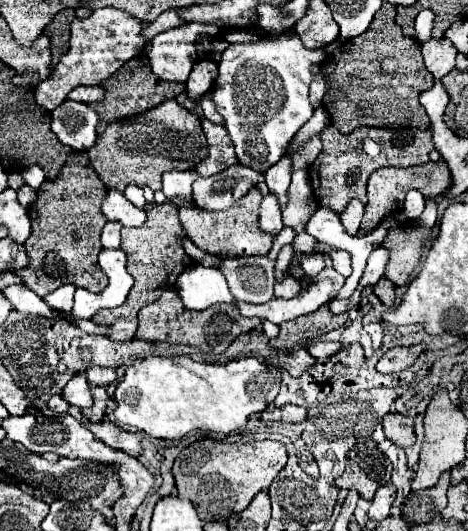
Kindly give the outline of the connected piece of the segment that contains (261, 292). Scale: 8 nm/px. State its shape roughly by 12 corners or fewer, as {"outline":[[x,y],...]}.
{"outline":[[182,239],[186,253],[222,271],[236,301],[274,297],[274,263],[280,247],[264,257],[218,257]]}

